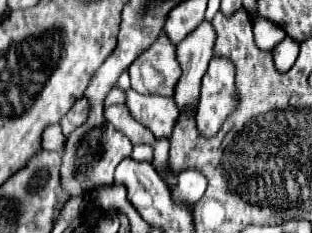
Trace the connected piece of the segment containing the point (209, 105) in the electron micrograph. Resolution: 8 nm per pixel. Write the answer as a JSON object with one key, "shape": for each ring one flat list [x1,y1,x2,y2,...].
{"shape":[[213,58,209,62,209,70,203,76,203,84,201,84,201,102,199,102,199,110,195,116,195,124,201,136,215,136,223,124,223,120,227,118,227,112,231,112,237,104,235,100,235,68,231,66,231,62,227,62,225,58]]}

